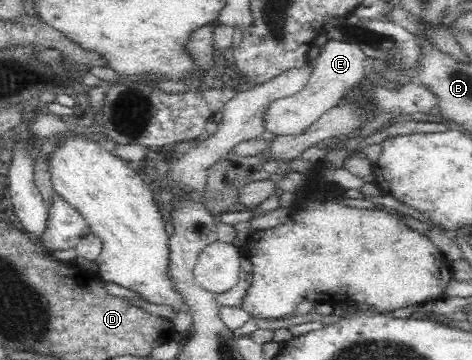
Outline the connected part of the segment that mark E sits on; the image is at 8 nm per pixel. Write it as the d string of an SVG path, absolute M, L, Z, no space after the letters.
M327 40L322 44L320 55L313 61L309 83L294 96L280 98L267 106L264 116L262 116L264 130L268 130L276 136L302 134L324 112L337 107L340 98L344 97L348 90L359 84L364 77L364 60L366 57L364 50L357 45Z

